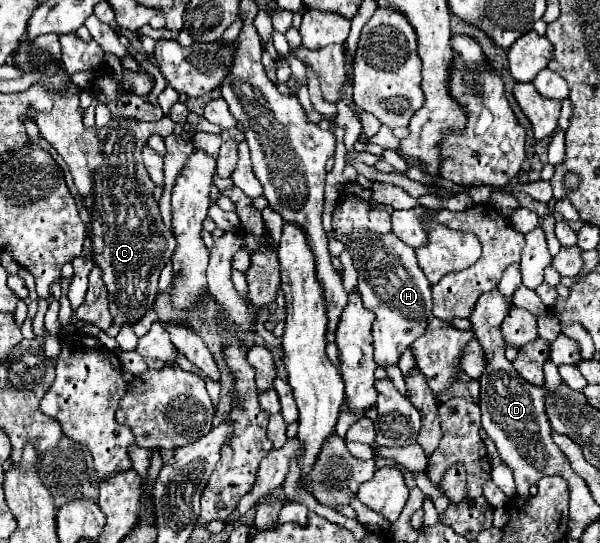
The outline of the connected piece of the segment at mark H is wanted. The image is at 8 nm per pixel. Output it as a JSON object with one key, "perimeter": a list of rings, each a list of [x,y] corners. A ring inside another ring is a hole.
{"perimeter":[[[360,232],[356,240],[346,240],[346,244],[354,256],[364,306],[376,314],[376,324],[372,326],[374,360],[380,368],[398,366],[400,356],[424,332],[426,320],[432,314],[430,282],[420,270],[414,250],[394,234],[376,236],[374,232]]]}

